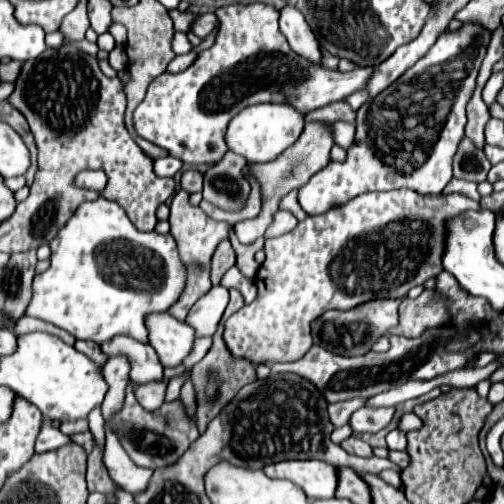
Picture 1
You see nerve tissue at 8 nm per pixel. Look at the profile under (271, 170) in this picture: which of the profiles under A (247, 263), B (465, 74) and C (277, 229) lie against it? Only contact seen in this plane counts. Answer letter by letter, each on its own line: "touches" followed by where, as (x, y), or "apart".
A: touches (244, 242)
B: touches (314, 174)
C: touches (271, 221)

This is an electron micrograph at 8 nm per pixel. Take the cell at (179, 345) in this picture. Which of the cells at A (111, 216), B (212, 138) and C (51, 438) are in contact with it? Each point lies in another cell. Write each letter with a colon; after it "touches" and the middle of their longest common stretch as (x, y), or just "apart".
A: touches (144, 321)
B: apart
C: apart

